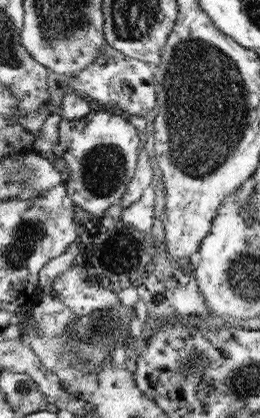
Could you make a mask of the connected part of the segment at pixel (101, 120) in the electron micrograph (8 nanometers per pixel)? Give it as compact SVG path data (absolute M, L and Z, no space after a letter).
M106 109L92 110L81 119L61 118L57 128L58 144L48 159L53 164L54 170L61 174L62 184L78 208L90 216L100 217L110 206L121 201L137 167L140 134L124 114Z

